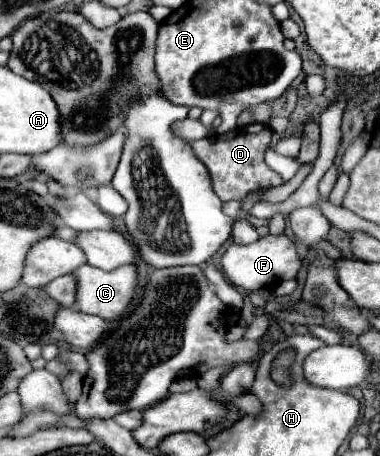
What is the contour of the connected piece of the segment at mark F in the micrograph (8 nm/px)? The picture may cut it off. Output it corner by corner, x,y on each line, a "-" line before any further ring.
267,234
249,246
231,244
221,256
219,266
227,282
231,282
235,288
243,288
245,292
253,292
265,286
275,286
287,278
295,278
301,268
301,260
297,256
297,248
293,240
289,240
285,234
283,236

